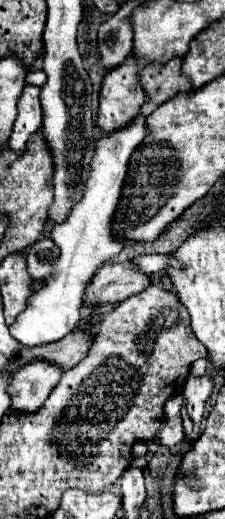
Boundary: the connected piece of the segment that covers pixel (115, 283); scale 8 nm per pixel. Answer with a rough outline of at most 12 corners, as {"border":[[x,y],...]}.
{"border":[[105,264],[85,288],[85,308],[119,304],[143,292],[149,276]]}

